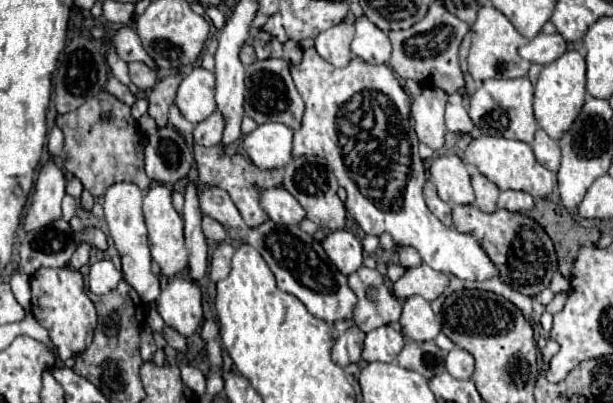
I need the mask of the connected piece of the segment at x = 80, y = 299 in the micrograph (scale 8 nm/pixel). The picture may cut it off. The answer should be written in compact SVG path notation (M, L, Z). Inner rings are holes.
M89 243L79 245L75 255L69 261L69 267L63 269L39 269L31 275L31 311L33 317L49 331L53 347L57 347L57 355L61 361L75 357L81 353L93 339L93 329L97 323L97 311L93 301L85 293L81 267L89 261Z

